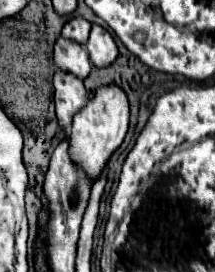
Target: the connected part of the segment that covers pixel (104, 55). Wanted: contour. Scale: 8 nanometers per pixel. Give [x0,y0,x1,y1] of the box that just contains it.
[86,25,118,67]

